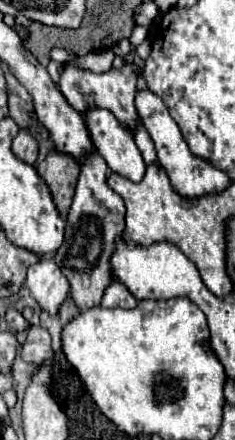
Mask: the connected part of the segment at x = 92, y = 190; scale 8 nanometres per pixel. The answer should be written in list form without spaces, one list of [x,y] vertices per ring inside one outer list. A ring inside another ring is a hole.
[[[92,153],[84,161],[80,161],[82,171],[76,185],[76,195],[68,213],[68,223],[64,227],[64,243],[58,247],[54,261],[60,267],[60,271],[66,275],[70,283],[70,299],[76,303],[78,311],[86,311],[94,305],[100,305],[104,289],[114,281],[110,257],[116,251],[116,243],[120,237],[124,237],[126,223],[126,207],[124,199],[112,191],[106,183],[106,161]]]

